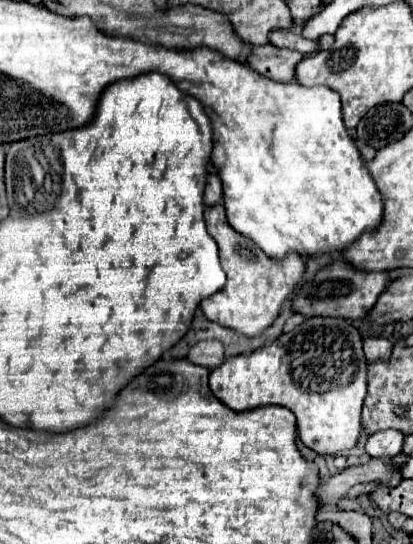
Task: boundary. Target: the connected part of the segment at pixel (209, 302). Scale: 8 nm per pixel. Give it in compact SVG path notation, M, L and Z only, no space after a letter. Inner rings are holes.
M225 206L205 208L207 232L219 244L221 266L227 274L227 284L221 294L213 294L201 302L201 310L207 320L221 324L243 336L259 336L267 330L279 316L283 302L293 294L297 284L305 276L305 262L297 254L289 254L289 258L281 262L269 260L259 246L255 246L249 238L235 232L225 220Z

